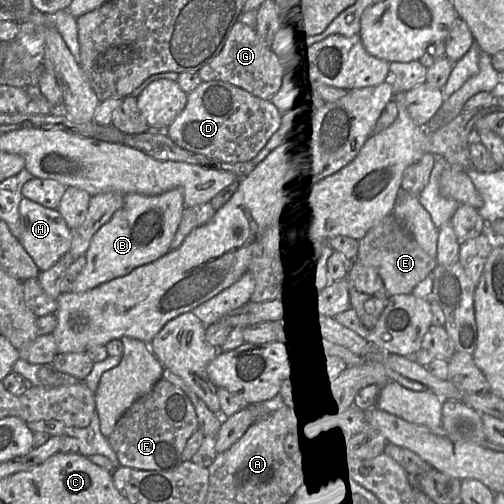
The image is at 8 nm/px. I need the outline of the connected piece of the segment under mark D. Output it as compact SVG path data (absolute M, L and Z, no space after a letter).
M224 81L202 82L188 93L181 113L168 126L168 136L178 146L226 163L247 162L264 148L281 123L281 111L270 101L258 98L246 90Z

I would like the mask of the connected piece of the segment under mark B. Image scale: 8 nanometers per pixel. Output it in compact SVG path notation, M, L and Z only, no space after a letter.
M180 188L158 195L124 195L124 205L92 237L84 255L86 265L74 281L73 292L87 292L168 253L184 209L184 196Z

